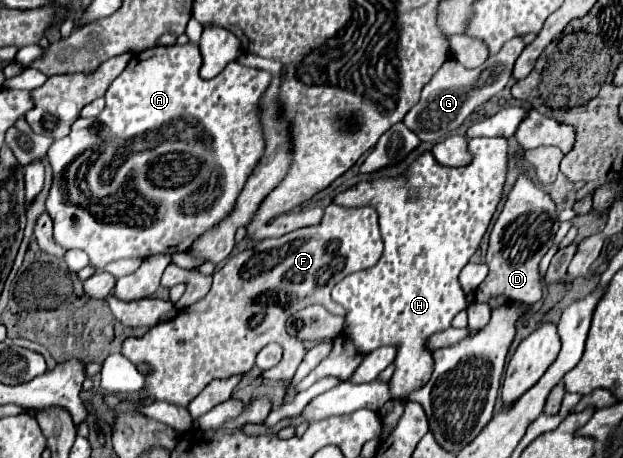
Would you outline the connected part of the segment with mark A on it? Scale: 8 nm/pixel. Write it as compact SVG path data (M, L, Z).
M196 44L184 46L156 46L152 50L144 50L142 54L132 56L124 72L110 84L106 92L106 108L96 118L78 118L70 134L62 140L56 140L48 150L48 162L52 166L52 186L46 198L46 210L54 220L54 242L62 248L80 248L88 254L90 266L100 272L106 264L122 258L148 258L154 254L174 254L178 250L186 250L194 238L204 234L204 230L212 228L212 224L226 218L228 210L232 210L232 202L236 194L240 194L248 174L252 174L264 152L264 138L258 122L258 100L270 82L270 74L264 70L254 70L240 66L238 62L228 64L216 78L204 80L200 78L200 50Z

